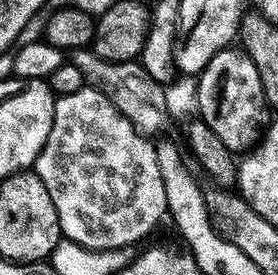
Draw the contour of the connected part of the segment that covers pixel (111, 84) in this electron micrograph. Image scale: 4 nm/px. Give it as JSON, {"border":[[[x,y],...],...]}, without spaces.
{"border":[[[78,50],[72,53],[72,63],[83,70],[83,78],[90,88],[98,88],[114,106],[135,126],[141,135],[157,138],[157,135],[169,124],[169,100],[165,97],[166,89],[139,62],[111,62],[96,56],[91,50]]]}

